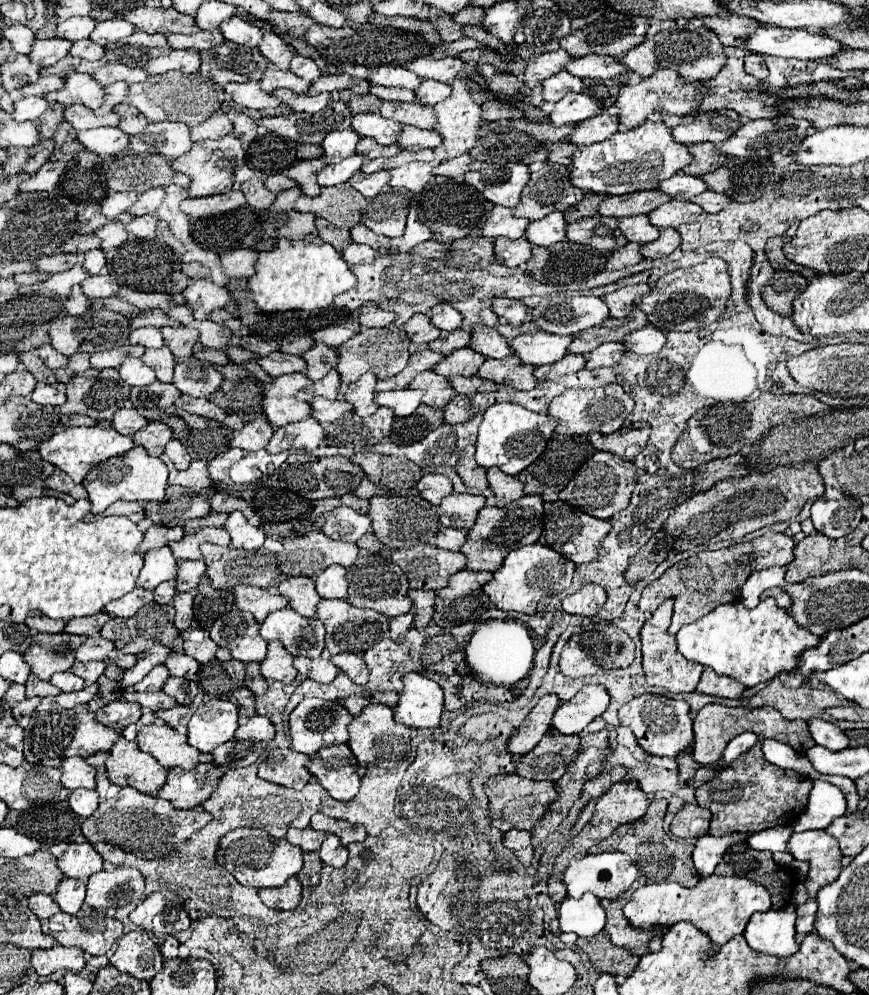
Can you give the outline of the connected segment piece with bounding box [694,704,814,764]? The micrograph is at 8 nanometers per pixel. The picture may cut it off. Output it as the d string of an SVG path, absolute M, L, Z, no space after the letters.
M708 704L696 714L694 720L694 760L698 764L716 762L726 750L726 744L742 732L754 732L764 738L780 740L792 746L798 754L806 754L806 750L814 746L814 740L808 732L808 724L804 720L786 720L776 708L728 708L722 704Z

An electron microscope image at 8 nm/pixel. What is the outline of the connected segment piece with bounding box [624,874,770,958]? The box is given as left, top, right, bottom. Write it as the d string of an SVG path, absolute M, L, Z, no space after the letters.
M706 876L694 888L684 888L678 882L644 884L634 890L624 906L624 916L634 928L670 928L678 922L692 922L700 932L710 936L712 950L704 958L712 958L722 944L744 932L754 912L770 910L770 894L764 886L738 876Z

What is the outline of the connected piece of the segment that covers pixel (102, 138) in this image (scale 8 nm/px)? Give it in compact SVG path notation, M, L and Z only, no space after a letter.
M116 126L116 128L94 128L94 130L82 130L76 134L76 140L84 146L84 150L78 154L78 162L92 166L94 156L108 158L124 152L128 148L128 136Z

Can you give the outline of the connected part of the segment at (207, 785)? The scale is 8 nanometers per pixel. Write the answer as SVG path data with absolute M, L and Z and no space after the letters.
M212 762L198 764L196 768L192 768L188 772L174 768L168 772L166 784L154 796L172 802L174 808L178 808L178 810L196 808L206 798L210 798L210 792L214 792L222 772L224 770Z

